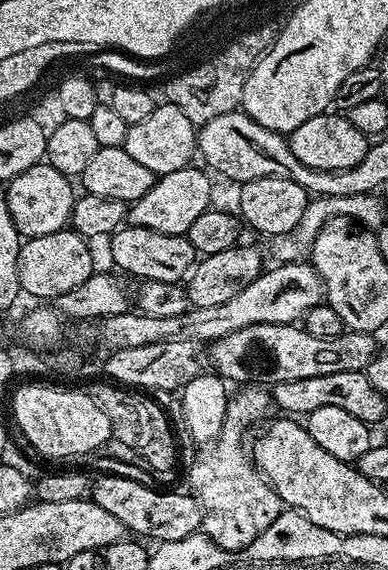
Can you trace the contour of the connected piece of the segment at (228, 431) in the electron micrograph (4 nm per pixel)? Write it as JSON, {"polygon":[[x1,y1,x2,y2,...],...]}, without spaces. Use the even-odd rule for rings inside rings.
{"polygon":[[249,384,238,390,241,391,230,397,218,438,205,450,205,459,190,468,188,486,201,506,201,530,205,537,219,548,234,552,248,548,283,513,281,497,253,463,247,449,247,438,245,442,245,433,256,422,264,423,270,417,270,391,257,384]]}

